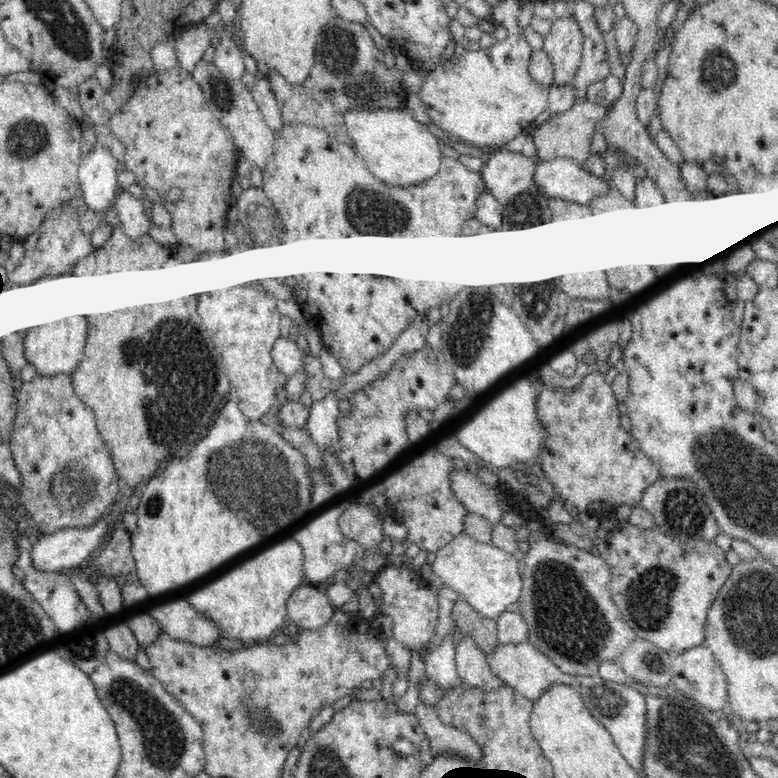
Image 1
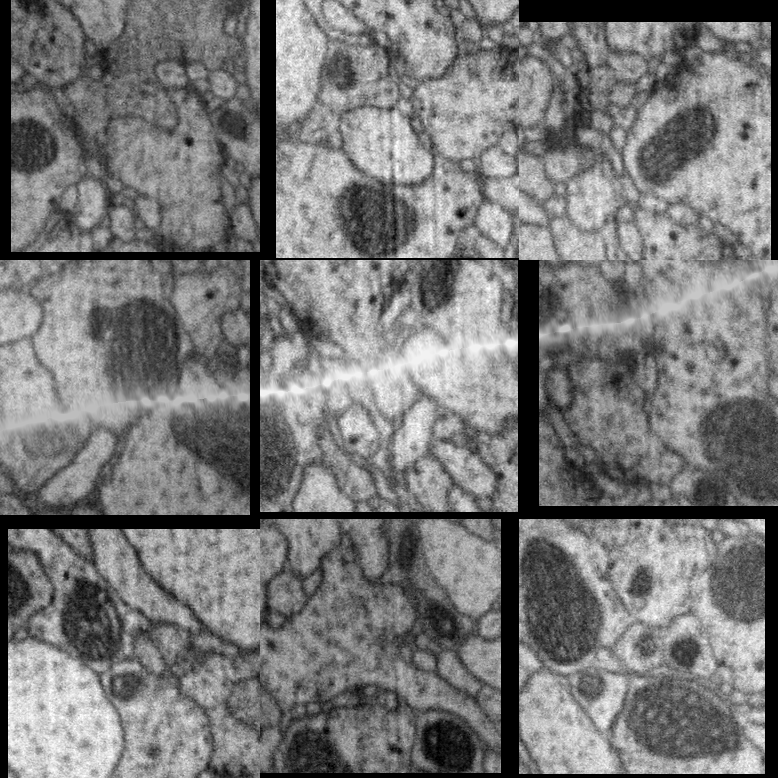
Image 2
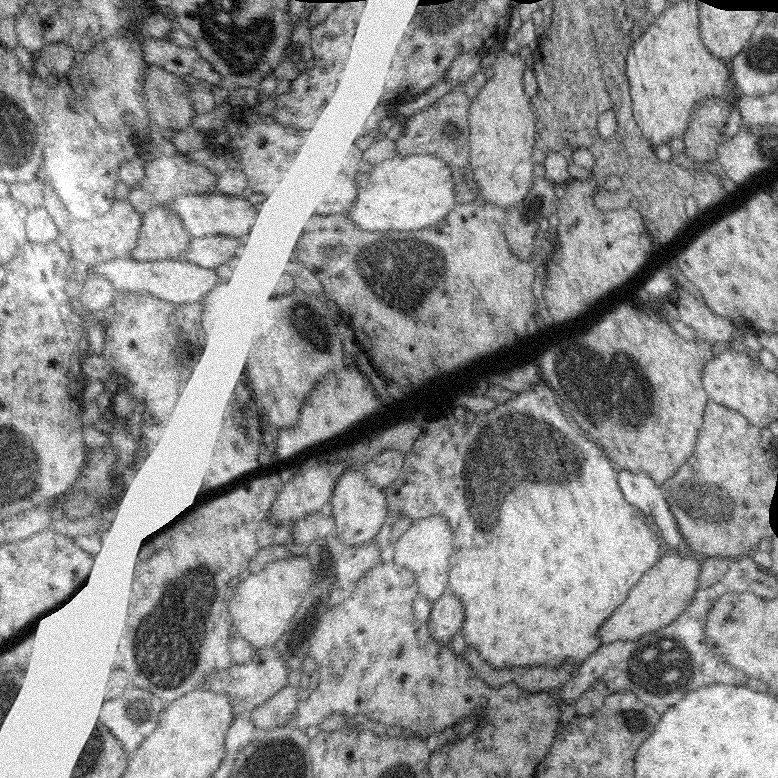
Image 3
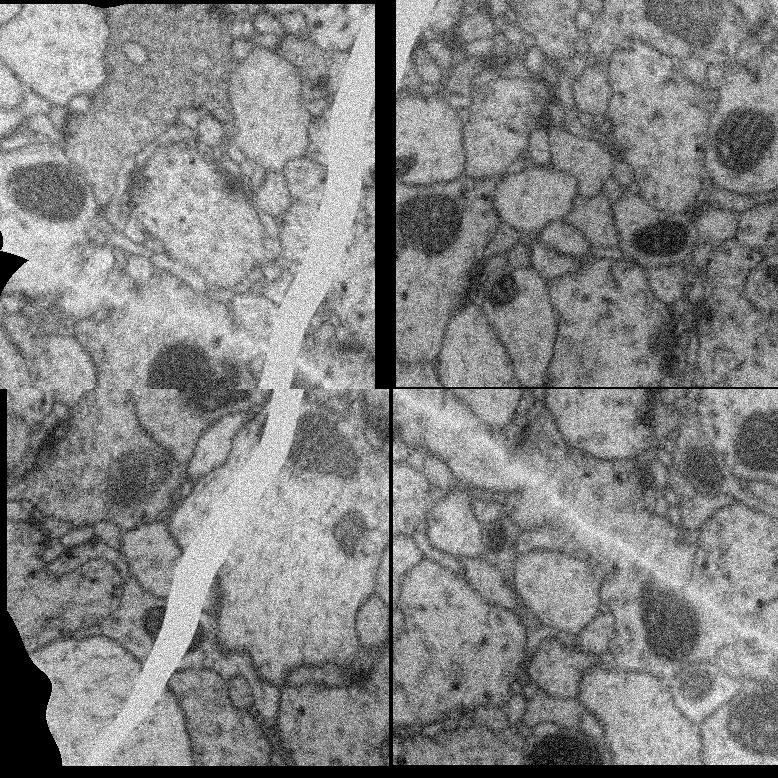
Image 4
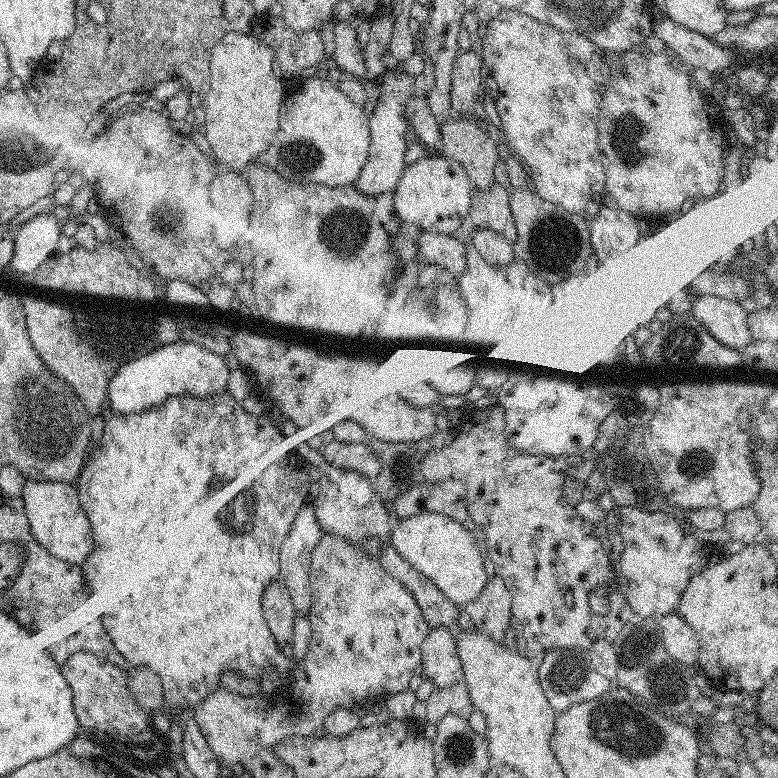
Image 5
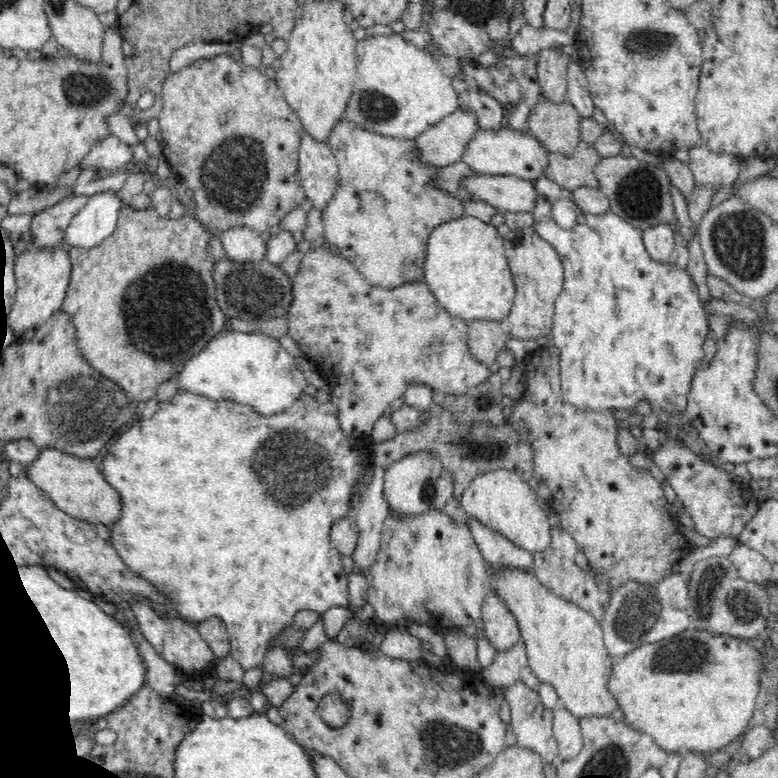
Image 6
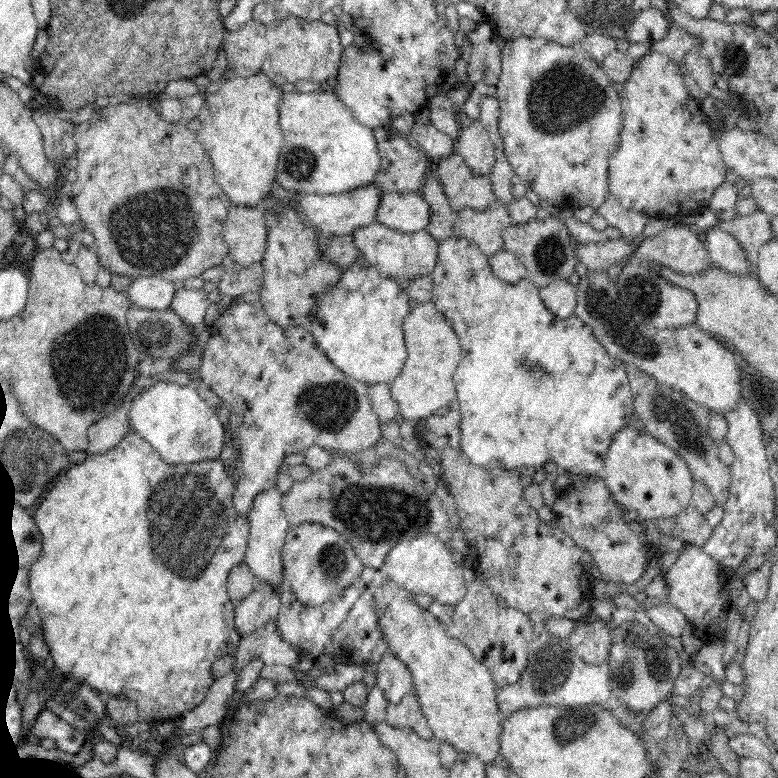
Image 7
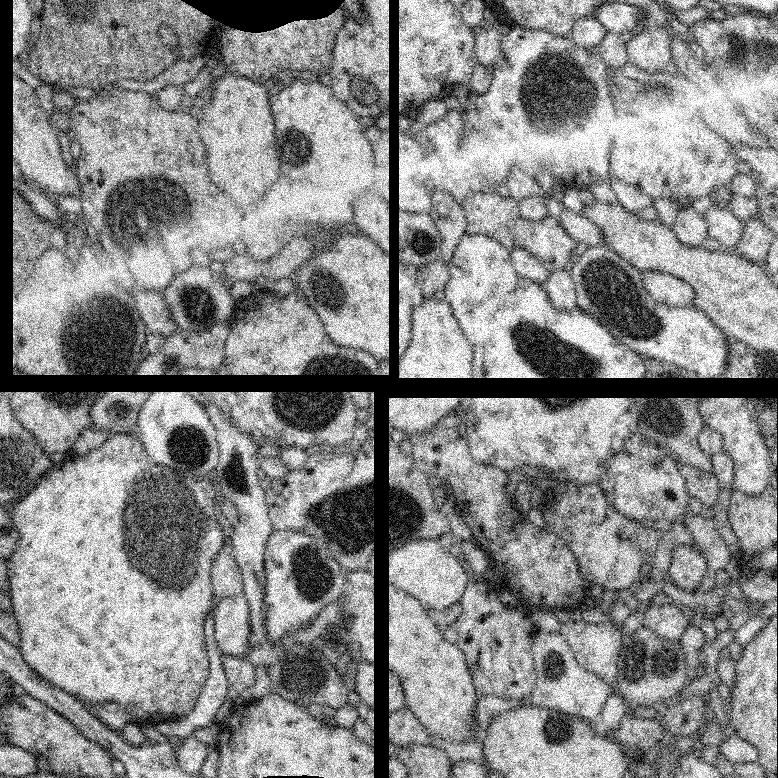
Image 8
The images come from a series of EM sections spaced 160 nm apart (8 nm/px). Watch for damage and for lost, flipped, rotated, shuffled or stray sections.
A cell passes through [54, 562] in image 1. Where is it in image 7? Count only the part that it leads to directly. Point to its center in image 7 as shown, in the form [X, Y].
[184, 429]

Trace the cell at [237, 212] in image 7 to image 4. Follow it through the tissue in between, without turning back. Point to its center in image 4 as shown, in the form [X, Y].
[274, 197]

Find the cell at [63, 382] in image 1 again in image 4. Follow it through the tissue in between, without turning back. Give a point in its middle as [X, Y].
[96, 470]

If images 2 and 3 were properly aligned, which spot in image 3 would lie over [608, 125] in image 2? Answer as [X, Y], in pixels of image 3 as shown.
[49, 100]

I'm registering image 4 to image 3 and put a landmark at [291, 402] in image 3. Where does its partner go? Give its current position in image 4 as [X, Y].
[530, 355]

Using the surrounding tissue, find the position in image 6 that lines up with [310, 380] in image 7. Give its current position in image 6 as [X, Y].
[401, 320]

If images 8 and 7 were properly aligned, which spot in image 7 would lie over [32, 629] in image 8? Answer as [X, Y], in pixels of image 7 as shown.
[40, 629]

